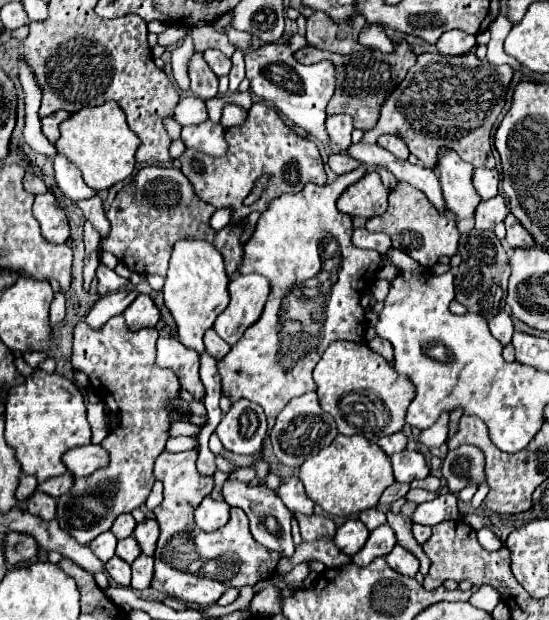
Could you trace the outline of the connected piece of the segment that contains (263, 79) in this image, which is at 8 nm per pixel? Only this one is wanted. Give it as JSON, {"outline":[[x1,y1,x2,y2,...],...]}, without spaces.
{"outline":[[265,44,257,50,245,52,245,68,247,78,251,80,251,92,263,100,267,106,277,108,285,118,293,120,295,126,301,126,311,136,323,142,329,148,331,138,325,128,327,118,327,104,329,98,335,94,337,78,335,78,335,64,329,60,321,60,317,64,305,66,293,58,289,44]]}

